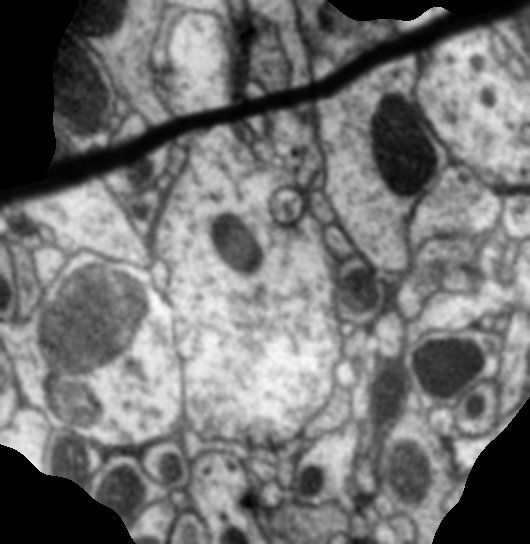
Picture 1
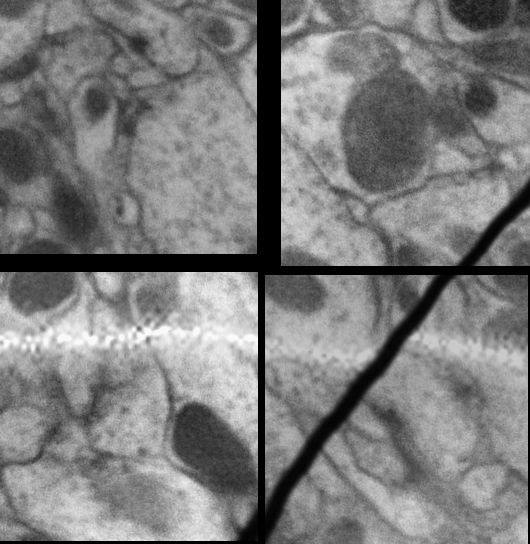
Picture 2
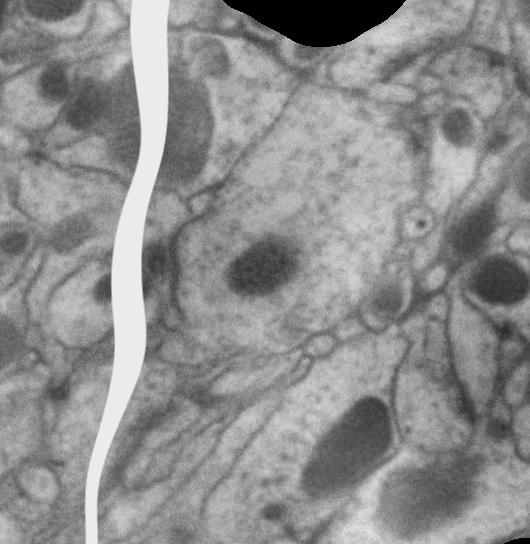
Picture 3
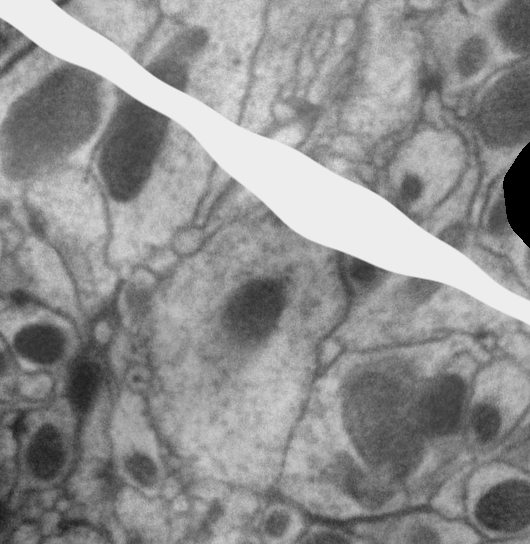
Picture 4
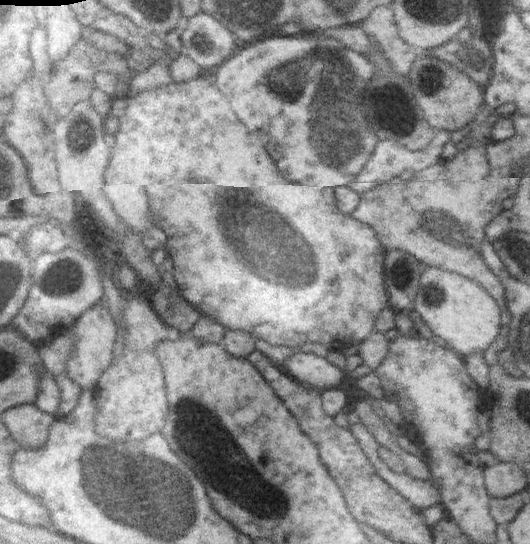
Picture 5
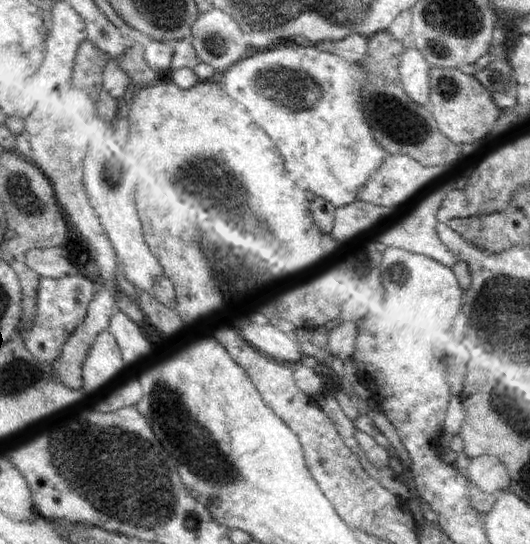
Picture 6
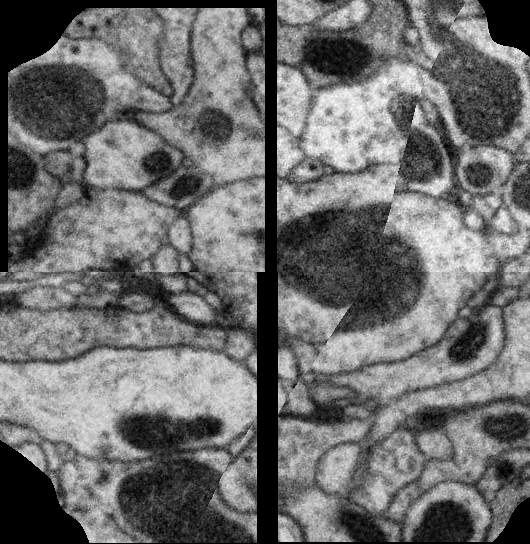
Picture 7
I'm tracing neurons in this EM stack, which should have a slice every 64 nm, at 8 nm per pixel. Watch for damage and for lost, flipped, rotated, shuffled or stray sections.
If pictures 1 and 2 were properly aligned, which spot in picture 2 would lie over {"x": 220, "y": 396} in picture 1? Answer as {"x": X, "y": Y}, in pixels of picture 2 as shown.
{"x": 216, "y": 120}

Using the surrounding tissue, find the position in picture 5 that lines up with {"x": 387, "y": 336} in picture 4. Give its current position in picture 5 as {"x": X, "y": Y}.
{"x": 402, "y": 191}

